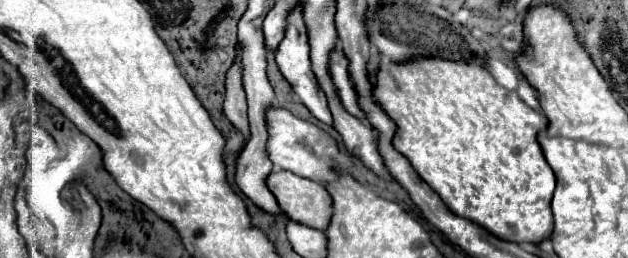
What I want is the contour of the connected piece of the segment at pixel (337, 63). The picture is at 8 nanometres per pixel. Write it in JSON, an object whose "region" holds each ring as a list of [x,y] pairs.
{"region":[[[339,47],[331,53],[331,77],[333,77],[333,83],[337,87],[337,93],[339,93],[339,99],[341,99],[343,107],[351,115],[363,119],[363,111],[357,105],[357,95],[355,95],[353,83],[351,83],[349,73],[347,73],[347,59],[345,59],[345,55]]]}

